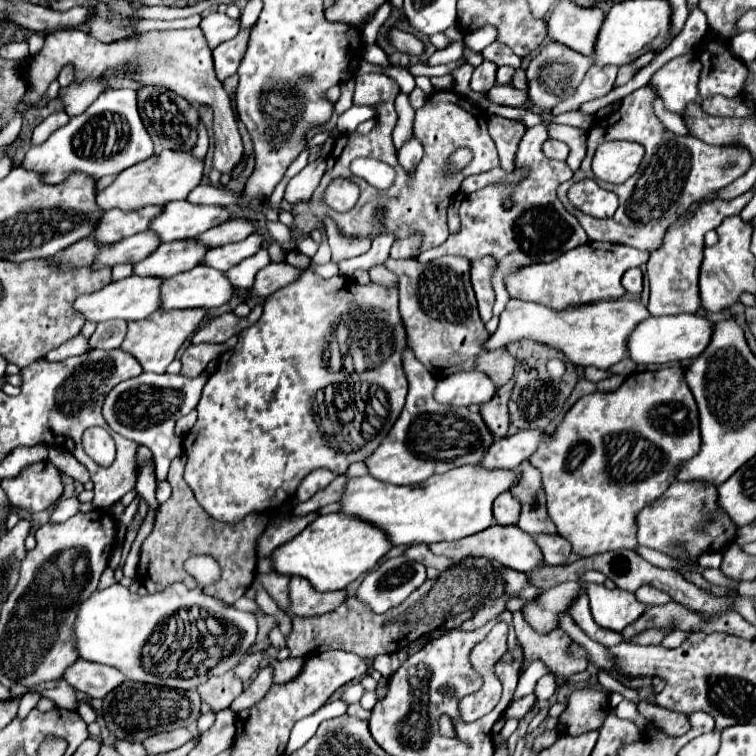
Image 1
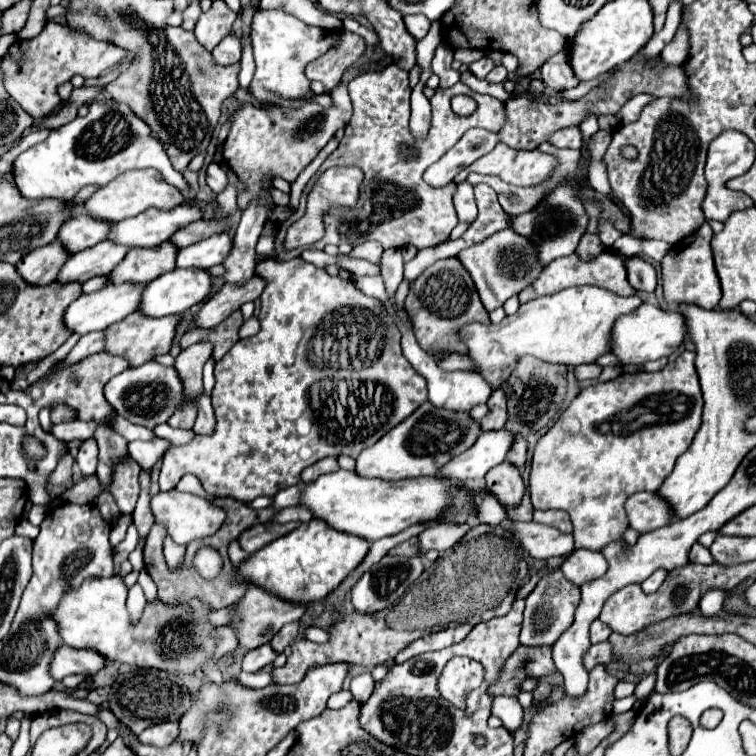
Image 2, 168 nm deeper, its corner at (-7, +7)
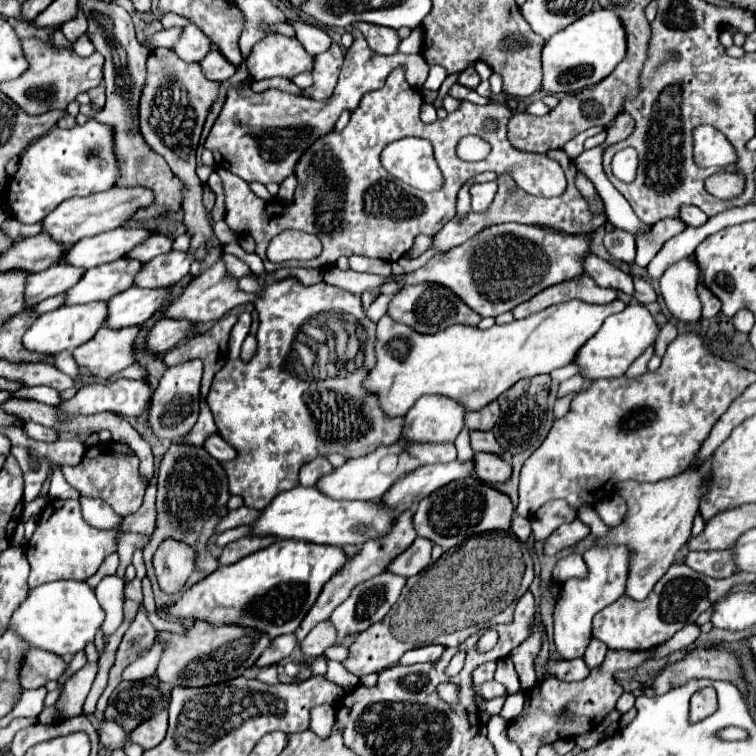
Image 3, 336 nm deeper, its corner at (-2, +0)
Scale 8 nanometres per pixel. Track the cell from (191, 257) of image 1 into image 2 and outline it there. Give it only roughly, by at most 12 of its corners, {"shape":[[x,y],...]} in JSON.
{"shape":[[169,240],[135,248],[113,270],[113,282],[151,282],[175,268]]}

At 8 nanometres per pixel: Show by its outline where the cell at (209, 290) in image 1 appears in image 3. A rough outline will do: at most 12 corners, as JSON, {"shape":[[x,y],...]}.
{"shape":[[124,289],[108,301],[104,327],[142,325],[168,289]]}

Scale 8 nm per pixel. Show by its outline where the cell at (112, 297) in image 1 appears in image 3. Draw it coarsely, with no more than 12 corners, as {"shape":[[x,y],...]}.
{"shape":[[106,301],[62,305],[30,325],[28,351],[58,355],[94,337]]}

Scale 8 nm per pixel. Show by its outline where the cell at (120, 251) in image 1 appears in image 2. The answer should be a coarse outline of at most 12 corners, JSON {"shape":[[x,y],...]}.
{"shape":[[99,242],[73,254],[57,280],[111,274],[131,248]]}

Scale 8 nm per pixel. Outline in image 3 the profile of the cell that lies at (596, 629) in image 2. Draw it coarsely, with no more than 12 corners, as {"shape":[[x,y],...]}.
{"shape":[[592,639],[584,661],[590,669],[604,661],[608,647]]}

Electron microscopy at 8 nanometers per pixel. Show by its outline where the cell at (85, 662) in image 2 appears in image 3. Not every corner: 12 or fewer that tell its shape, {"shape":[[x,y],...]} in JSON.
{"shape":[[42,649],[22,657],[20,685],[44,687],[58,679],[66,663]]}

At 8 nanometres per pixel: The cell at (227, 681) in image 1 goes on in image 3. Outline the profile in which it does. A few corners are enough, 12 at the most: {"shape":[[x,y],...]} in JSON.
{"shape":[[296,635],[276,637],[258,657],[258,667],[286,659],[298,645]]}

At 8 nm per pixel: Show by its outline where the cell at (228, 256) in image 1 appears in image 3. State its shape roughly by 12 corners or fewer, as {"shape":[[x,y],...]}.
{"shape":[[170,251],[142,265],[134,285],[162,289],[188,275],[192,253]]}

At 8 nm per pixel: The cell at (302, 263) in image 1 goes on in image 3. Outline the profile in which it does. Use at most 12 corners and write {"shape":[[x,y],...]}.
{"shape":[[332,267],[323,280],[360,295],[386,277]]}

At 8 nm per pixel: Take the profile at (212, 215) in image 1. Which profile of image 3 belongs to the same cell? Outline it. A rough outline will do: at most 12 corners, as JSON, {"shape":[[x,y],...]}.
{"shape":[[112,229],[84,237],[58,263],[82,269],[124,257],[150,231]]}

